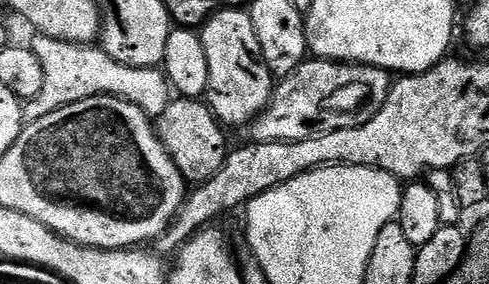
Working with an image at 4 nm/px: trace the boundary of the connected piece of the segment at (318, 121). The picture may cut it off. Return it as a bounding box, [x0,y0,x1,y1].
[248,58,392,142]

